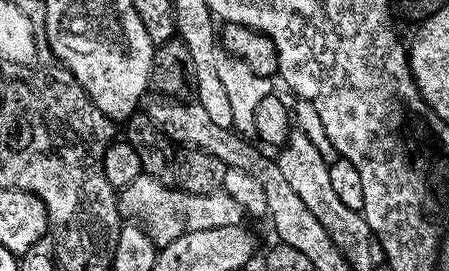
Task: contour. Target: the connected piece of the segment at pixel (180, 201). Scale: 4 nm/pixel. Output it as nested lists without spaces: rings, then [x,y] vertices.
[[[142,174],[131,181],[131,185],[120,188],[119,206],[126,220],[136,221],[147,233],[147,237],[160,249],[182,237],[185,233],[198,232],[199,229],[235,226],[243,219],[243,212],[224,189],[207,193],[187,193],[154,177]]]

